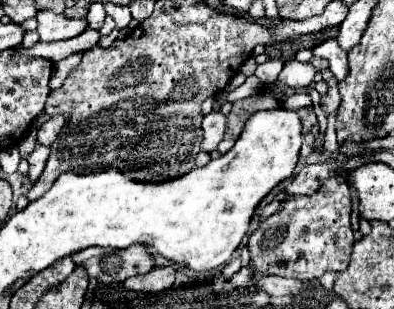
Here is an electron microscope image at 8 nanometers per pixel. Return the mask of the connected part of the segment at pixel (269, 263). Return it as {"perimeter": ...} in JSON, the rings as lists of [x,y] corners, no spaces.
{"perimeter":[[[330,177],[314,197],[292,195],[282,201],[280,209],[262,221],[260,227],[250,235],[248,251],[254,279],[278,275],[310,281],[322,277],[326,271],[344,271],[350,263],[354,245],[350,213],[350,187],[344,177]]]}

